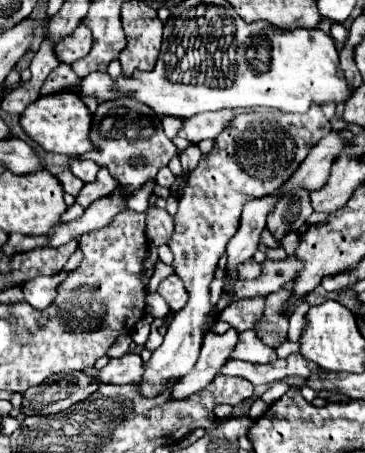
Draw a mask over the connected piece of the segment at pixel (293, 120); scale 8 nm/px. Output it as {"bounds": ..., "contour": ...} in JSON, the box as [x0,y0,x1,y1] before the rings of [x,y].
{"bounds":[136,106,330,398],"contour":[[[312,106],[306,114],[264,114],[262,108],[248,114],[238,114],[230,120],[228,128],[214,138],[214,148],[202,156],[192,172],[188,172],[186,186],[178,196],[174,234],[168,248],[174,254],[174,274],[182,278],[190,300],[180,312],[174,314],[162,346],[152,352],[152,358],[144,364],[142,380],[136,384],[142,396],[154,398],[162,394],[172,380],[182,378],[190,372],[190,368],[194,368],[204,336],[202,326],[212,308],[210,282],[214,278],[214,268],[226,252],[228,240],[238,230],[242,206],[254,198],[262,198],[278,190],[296,172],[310,148],[330,130],[330,122],[318,106]]]}

